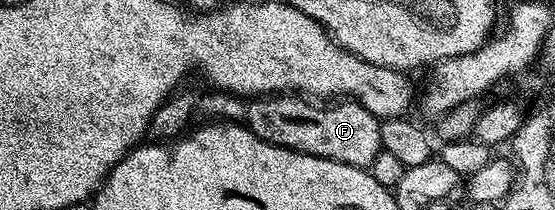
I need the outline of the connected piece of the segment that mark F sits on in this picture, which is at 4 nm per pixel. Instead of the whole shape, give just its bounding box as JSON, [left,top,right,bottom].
[244,94,382,169]

